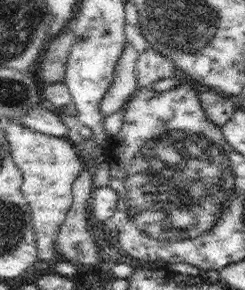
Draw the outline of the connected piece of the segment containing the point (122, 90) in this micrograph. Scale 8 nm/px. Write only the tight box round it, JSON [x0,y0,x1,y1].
[103,44,141,118]

